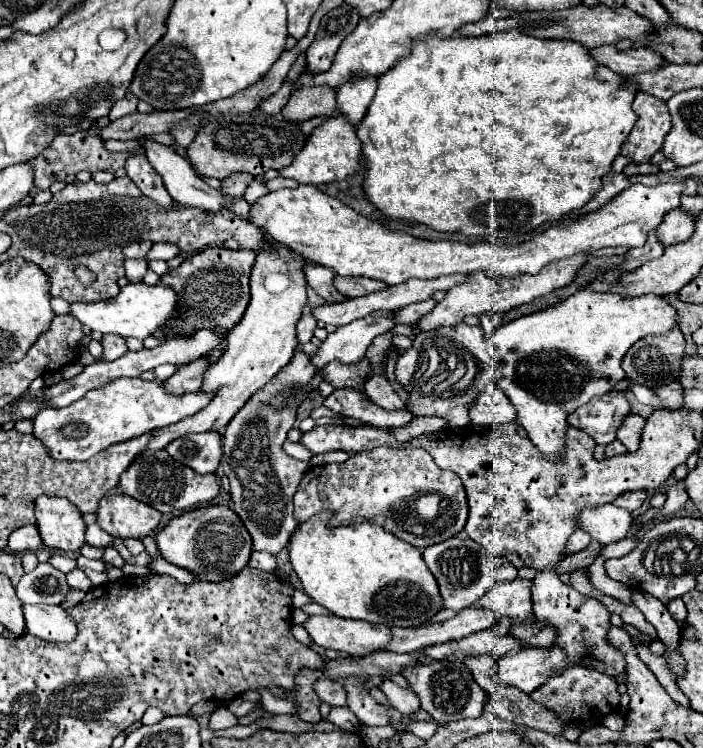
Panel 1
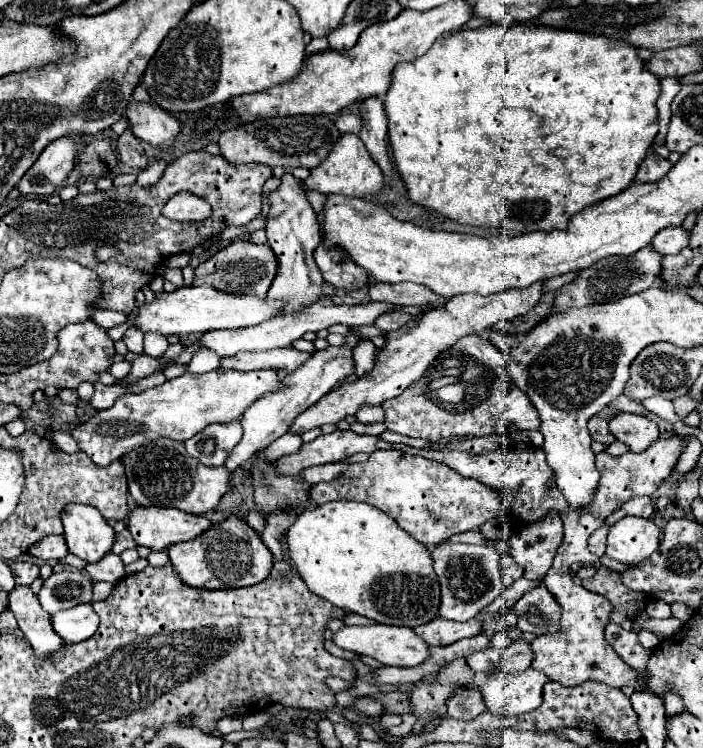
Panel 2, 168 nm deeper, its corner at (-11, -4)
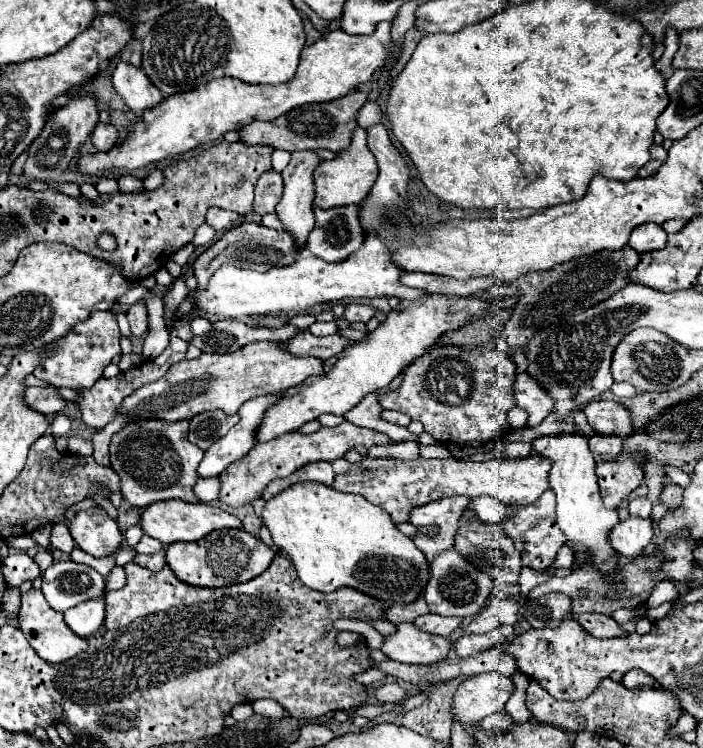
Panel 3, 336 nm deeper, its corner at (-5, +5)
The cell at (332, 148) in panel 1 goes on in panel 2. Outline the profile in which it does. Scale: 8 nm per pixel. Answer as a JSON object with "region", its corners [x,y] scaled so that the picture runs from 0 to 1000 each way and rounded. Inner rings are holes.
{"region":[[[491,178],[474,194],[465,213],[459,213],[459,218],[454,218],[442,229],[442,234],[434,239],[434,247],[445,255],[459,258],[459,261],[482,258],[482,261],[496,261],[496,263],[514,263],[514,261],[522,261],[522,258],[536,258],[545,250],[545,229],[528,213],[525,202],[519,199],[516,189],[511,186],[511,180]]]}

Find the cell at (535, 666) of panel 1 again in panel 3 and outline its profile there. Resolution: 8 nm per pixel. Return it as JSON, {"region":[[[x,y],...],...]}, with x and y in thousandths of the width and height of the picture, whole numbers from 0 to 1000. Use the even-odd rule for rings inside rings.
{"region":[[[710,898],[679,901],[653,914],[644,928],[642,960],[653,965],[664,979],[679,976],[679,965],[718,947],[730,928],[730,912],[724,904]]]}

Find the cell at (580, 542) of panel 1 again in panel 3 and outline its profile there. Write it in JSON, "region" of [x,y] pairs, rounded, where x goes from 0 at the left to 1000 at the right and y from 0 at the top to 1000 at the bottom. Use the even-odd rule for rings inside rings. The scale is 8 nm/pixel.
{"region":[[[903,666],[903,668],[895,674],[895,684],[898,684],[898,690],[923,693],[923,690],[926,690],[926,668],[923,668],[923,666]]]}

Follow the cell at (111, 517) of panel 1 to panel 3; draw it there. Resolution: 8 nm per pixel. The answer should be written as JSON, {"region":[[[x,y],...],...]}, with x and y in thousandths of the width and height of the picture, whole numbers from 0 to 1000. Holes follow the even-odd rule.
{"region":[[[238,668],[238,671],[223,671],[215,674],[212,679],[203,682],[201,687],[201,703],[203,711],[215,719],[229,722],[235,730],[246,725],[280,725],[289,717],[300,714],[303,709],[317,709],[317,706],[346,706],[346,698],[326,687],[323,682],[306,676],[306,674],[266,674],[257,668]]]}

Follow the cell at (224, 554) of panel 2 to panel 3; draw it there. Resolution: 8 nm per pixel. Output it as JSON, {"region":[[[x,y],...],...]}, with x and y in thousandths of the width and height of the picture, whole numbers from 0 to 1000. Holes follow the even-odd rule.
{"region":[[[314,709],[300,711],[292,722],[280,727],[240,727],[238,730],[238,754],[255,770],[255,775],[266,778],[269,783],[286,786],[317,786],[329,781],[354,778],[357,773],[368,770],[383,759],[388,751],[391,738],[377,730],[368,719],[351,714],[349,709]]]}

